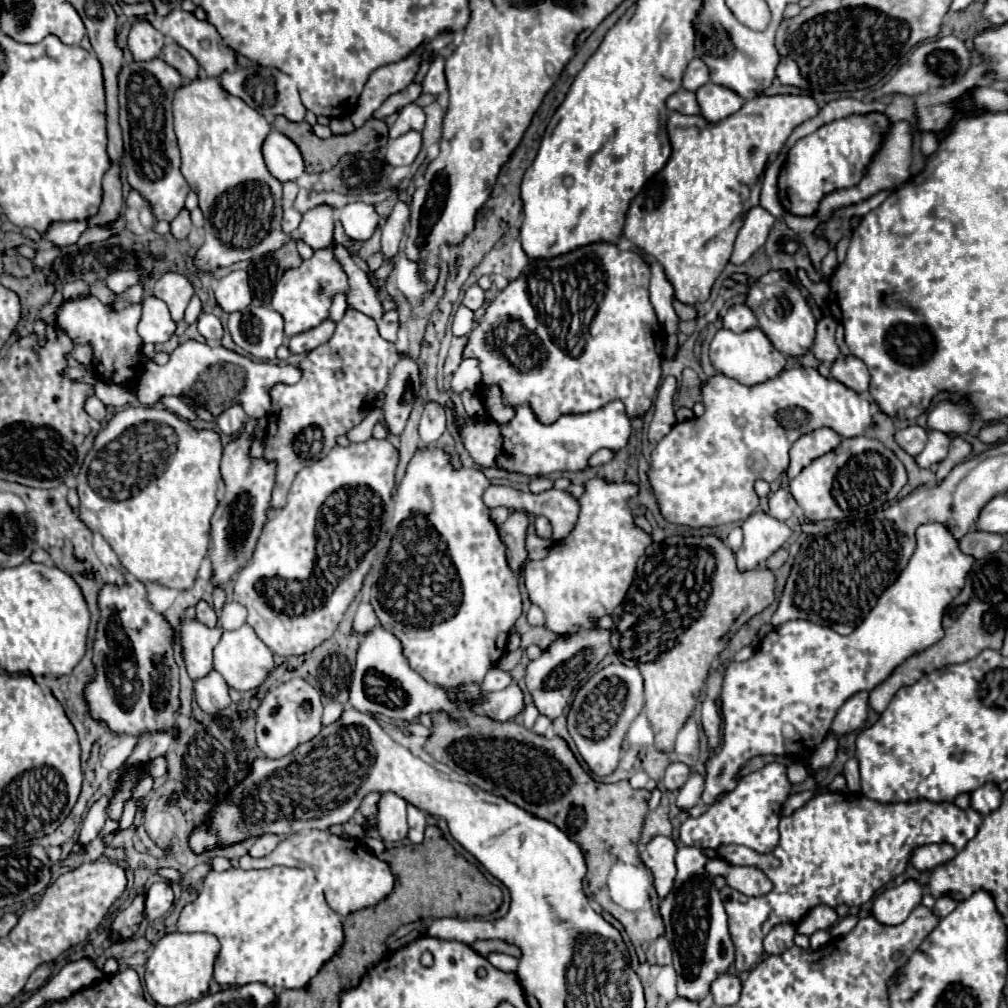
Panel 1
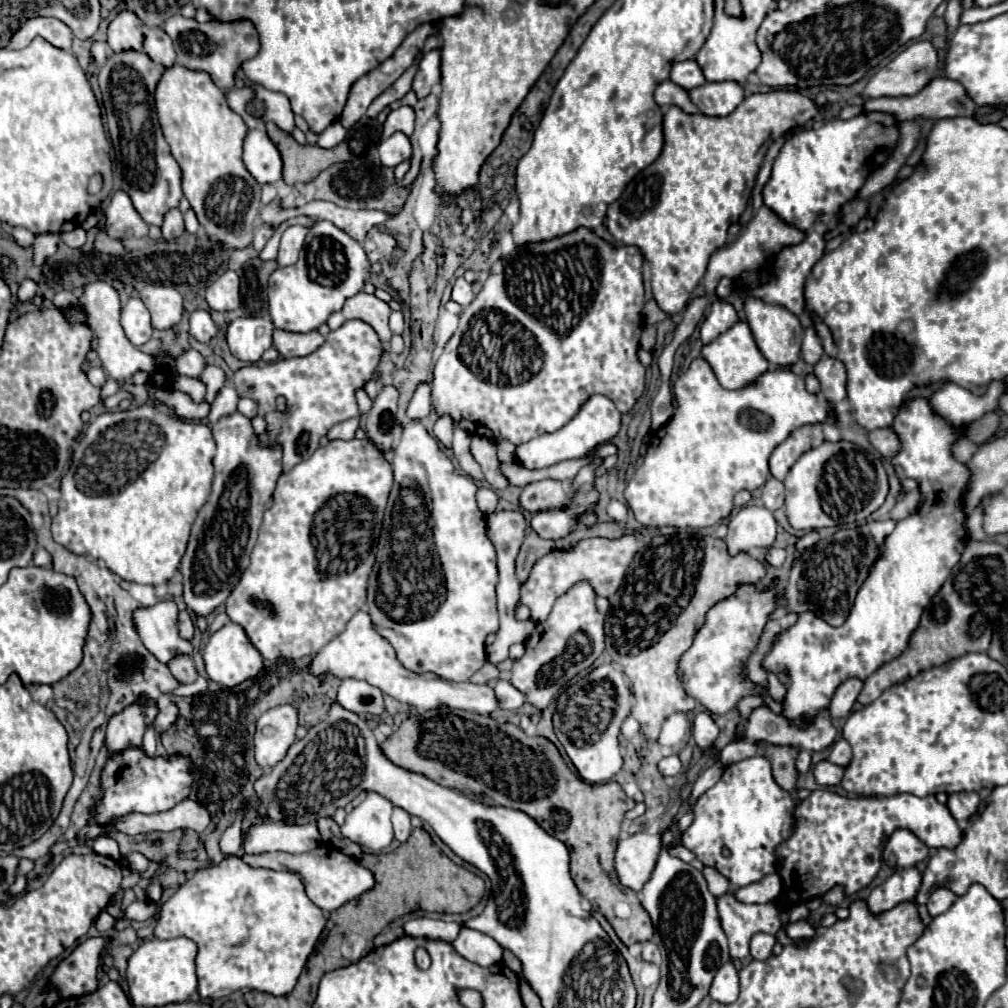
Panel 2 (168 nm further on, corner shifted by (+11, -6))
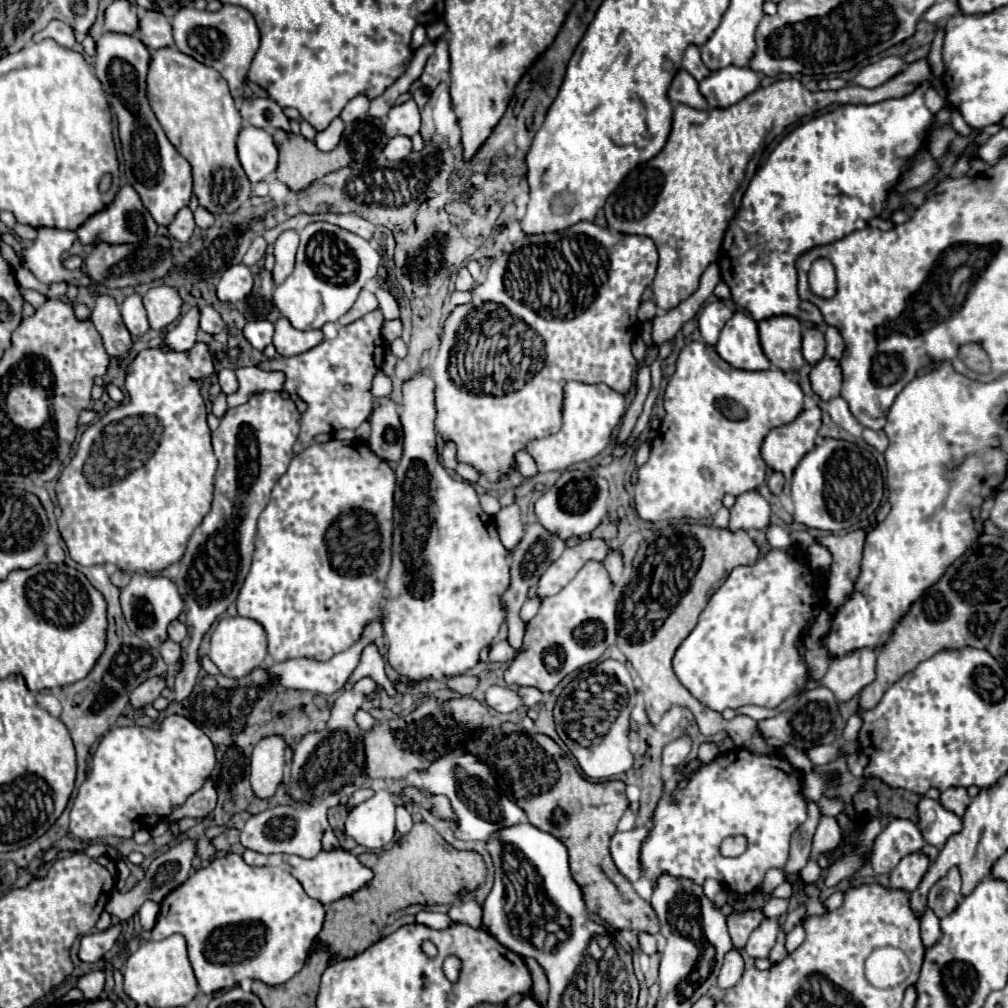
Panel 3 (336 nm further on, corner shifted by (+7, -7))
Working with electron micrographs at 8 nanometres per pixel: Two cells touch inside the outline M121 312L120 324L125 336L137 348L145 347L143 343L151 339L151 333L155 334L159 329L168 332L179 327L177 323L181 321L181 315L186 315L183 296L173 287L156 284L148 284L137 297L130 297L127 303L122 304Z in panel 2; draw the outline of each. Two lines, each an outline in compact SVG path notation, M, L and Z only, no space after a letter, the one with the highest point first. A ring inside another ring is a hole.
M148 284L138 295L147 306L150 313L151 326L156 332L159 329L171 329L179 327L181 315L186 315L183 296L170 286Z
M130 297L127 303L122 304L120 324L125 336L132 345L143 348L143 343L151 339L151 333L156 331L151 326L149 310L140 297Z

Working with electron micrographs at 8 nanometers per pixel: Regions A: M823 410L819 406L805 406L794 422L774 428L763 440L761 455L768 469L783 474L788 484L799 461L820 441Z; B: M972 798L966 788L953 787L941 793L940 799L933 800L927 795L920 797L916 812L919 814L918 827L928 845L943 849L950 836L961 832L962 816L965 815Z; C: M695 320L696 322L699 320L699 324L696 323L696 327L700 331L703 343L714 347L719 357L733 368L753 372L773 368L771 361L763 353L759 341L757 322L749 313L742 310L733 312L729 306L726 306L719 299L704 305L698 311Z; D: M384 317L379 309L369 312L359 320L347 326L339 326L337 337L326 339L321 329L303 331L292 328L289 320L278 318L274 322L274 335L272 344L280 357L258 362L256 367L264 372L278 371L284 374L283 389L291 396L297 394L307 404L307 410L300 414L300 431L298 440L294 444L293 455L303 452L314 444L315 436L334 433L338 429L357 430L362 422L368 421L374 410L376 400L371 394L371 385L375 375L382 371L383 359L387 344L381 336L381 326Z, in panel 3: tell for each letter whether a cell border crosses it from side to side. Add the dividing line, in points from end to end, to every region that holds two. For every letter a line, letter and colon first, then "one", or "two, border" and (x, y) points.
A: one
B: two, border (939, 799), (938, 801), (944, 807), (953, 811), (961, 818)
C: two, border (734, 312), (722, 326), (714, 347)
D: two, border (326, 339), (309, 350), (288, 357), (280, 357)

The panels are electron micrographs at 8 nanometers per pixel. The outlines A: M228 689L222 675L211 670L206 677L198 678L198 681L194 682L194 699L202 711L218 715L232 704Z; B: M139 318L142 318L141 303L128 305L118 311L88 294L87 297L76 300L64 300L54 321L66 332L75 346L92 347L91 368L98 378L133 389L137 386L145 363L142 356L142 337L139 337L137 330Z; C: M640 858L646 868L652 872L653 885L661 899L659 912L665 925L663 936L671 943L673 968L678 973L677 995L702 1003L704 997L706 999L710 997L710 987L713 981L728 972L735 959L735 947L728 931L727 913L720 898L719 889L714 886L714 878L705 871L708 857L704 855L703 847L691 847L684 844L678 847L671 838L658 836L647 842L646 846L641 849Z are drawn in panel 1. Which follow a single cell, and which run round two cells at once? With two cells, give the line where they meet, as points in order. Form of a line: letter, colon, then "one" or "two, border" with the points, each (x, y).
A: one
B: one
C: two, border (678, 847), (674, 856), (676, 870), (674, 882), (669, 892), (661, 900)

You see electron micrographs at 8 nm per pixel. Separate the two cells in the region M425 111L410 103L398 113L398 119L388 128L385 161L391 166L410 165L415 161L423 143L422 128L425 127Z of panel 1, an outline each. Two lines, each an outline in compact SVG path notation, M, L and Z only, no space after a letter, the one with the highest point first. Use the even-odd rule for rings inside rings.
M416 102L410 103L399 111L398 119L388 128L387 139L396 139L409 131L422 132L425 121L427 121L427 117L425 117L423 108L420 108Z
M409 131L396 139L388 140L385 161L391 166L410 165L421 150L423 135L418 131Z

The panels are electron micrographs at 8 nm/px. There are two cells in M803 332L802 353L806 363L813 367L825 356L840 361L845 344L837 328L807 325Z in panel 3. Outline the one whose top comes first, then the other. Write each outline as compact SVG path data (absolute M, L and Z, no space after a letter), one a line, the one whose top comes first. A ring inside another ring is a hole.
M805 326L802 337L802 353L806 363L815 366L826 356L826 341L823 328L819 326Z
M825 325L823 331L826 341L826 356L840 361L844 354L845 344L839 330L833 326Z

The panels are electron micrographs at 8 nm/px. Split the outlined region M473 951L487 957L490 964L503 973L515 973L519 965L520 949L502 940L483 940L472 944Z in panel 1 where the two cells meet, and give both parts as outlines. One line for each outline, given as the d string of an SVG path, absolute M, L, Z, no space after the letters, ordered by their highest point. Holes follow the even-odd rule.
M491 939L474 942L471 947L473 951L476 951L477 953L479 953L479 955L485 957L492 953L502 953L515 958L519 958L521 956L521 951L517 946L507 944L502 940Z
M492 953L487 956L490 964L496 967L496 969L503 971L503 973L515 973L519 965L519 958L505 955L502 953Z

